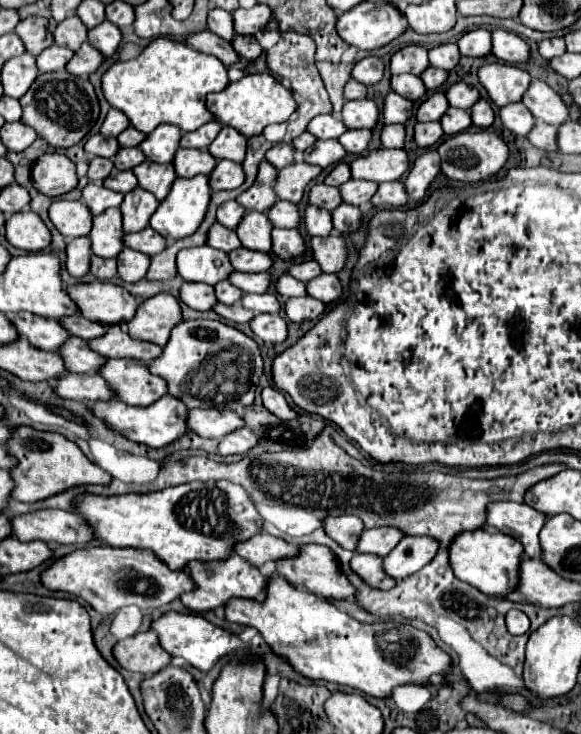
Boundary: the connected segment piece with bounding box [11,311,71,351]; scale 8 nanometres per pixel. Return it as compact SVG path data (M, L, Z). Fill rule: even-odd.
M21 311L11 315L11 321L17 325L21 337L27 337L33 347L43 351L57 351L71 337L71 333L55 319L39 319L39 315Z

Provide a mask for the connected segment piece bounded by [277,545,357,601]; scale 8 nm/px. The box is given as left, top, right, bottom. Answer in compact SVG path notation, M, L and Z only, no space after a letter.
M305 545L301 551L303 555L299 555L299 559L283 559L283 563L277 563L279 573L283 573L289 583L303 583L311 593L325 599L355 601L357 589L341 573L329 547Z

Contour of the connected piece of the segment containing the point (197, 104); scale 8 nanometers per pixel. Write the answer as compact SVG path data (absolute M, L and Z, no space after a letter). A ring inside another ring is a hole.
M165 37L151 41L139 57L111 65L103 75L105 99L115 109L127 113L131 125L143 133L151 133L161 123L177 125L185 133L199 129L213 121L213 113L205 105L205 95L223 91L227 85L227 69L217 57Z

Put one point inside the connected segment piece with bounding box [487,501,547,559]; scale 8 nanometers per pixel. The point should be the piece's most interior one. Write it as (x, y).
(520, 521)

